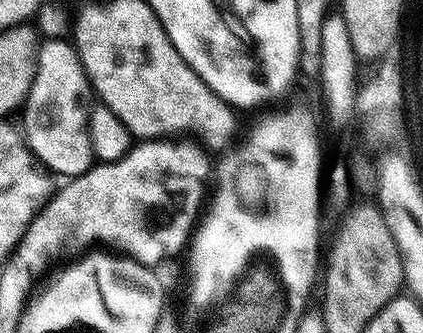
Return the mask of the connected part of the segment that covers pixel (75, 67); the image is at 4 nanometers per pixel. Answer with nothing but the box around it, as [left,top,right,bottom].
[20,41,95,180]

